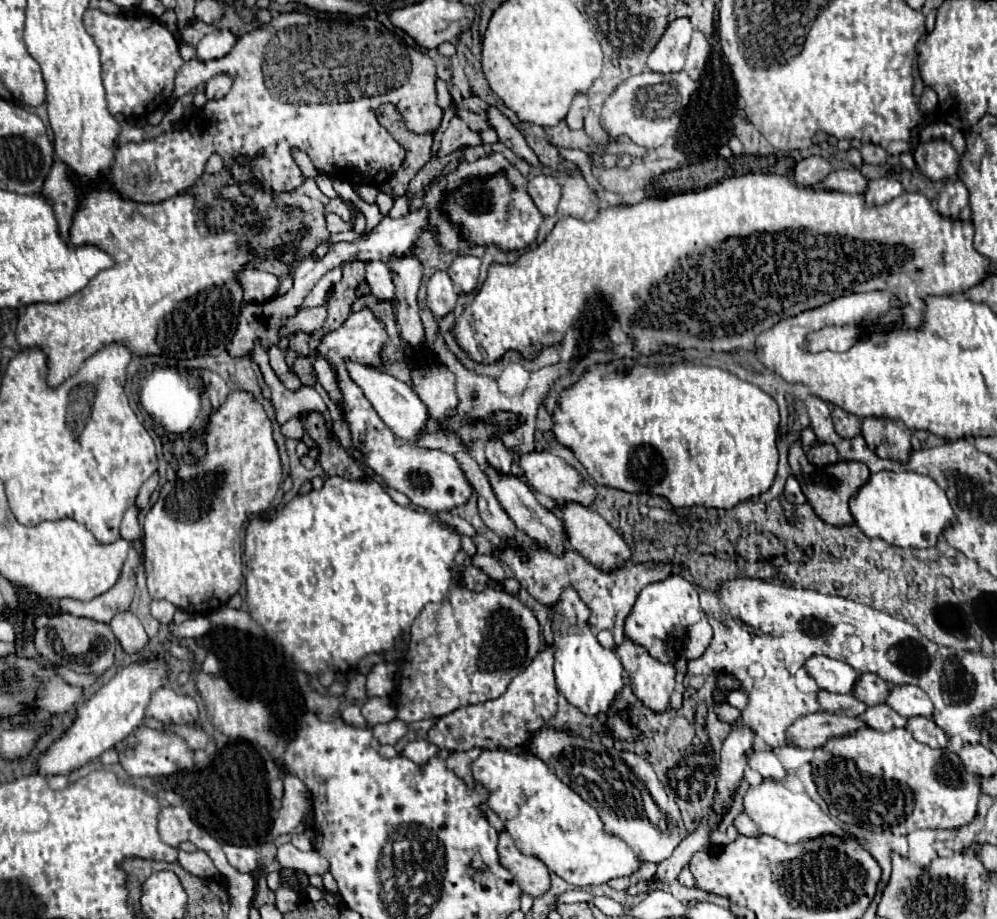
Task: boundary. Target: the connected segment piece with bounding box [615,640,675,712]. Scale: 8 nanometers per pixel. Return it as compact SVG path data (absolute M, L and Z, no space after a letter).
M625 640L615 652L629 674L633 694L655 712L667 710L675 688L675 666L653 660L645 646L633 644L631 640Z

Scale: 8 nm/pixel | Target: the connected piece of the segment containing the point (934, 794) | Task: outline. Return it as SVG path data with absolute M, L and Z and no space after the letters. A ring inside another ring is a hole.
M865 726L859 728L857 732L849 732L849 736L833 736L821 748L815 748L811 768L815 786L821 798L827 802L831 816L849 826L853 824L861 828L887 826L895 836L899 836L921 828L933 830L959 828L977 816L977 802L981 796L977 776L969 774L963 768L961 758L955 752L921 744L911 736L907 728L879 732Z

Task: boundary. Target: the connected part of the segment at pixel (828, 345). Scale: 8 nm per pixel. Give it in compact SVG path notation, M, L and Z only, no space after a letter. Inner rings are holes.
M827 326L819 332L813 332L807 338L807 346L811 352L821 352L821 350L833 350L833 352L845 352L853 346L855 336L859 330L855 326Z

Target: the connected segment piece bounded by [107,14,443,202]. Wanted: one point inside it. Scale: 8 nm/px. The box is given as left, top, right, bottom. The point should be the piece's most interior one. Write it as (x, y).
(314, 85)

